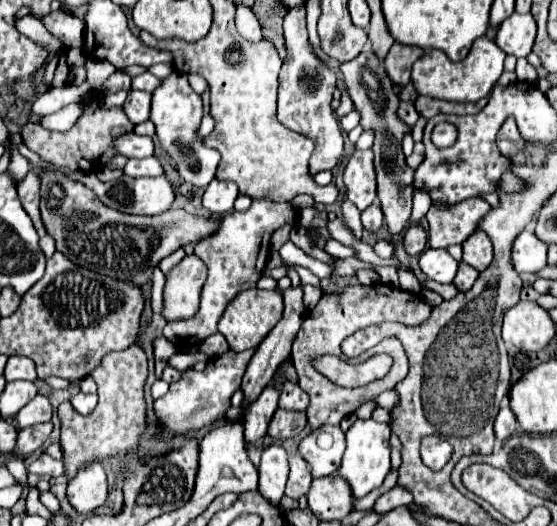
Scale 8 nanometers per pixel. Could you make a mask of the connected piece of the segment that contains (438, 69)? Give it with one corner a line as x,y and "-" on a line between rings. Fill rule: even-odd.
480,37
474,41
466,59
460,63
450,61
444,51
436,49
426,51
426,55
422,55
412,69
412,81
420,95
430,95
446,101
478,101
490,93
492,85
502,75
502,65
504,65
502,49
492,39

